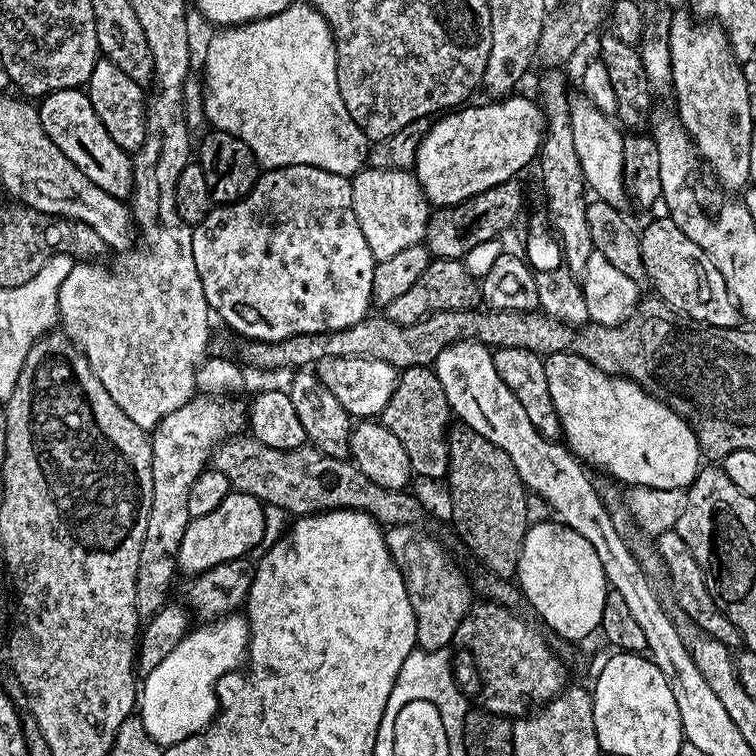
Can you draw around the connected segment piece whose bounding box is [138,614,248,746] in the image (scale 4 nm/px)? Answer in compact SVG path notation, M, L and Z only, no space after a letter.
M229 614L199 626L201 628L193 627L158 667L147 672L138 692L138 715L142 726L146 726L146 734L150 734L150 738L154 738L154 742L161 746L182 742L194 733L201 732L215 720L218 711L216 683L227 672L237 671L241 667L248 650L248 621L243 615Z

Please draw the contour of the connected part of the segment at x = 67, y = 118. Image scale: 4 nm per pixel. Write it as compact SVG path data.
M67 88L57 92L49 92L47 96L39 101L38 111L42 130L98 186L98 190L106 190L106 194L128 198L132 195L132 162L133 157L106 134L106 126L102 126L102 118L94 114L94 106L90 106L90 98L87 91L79 88Z

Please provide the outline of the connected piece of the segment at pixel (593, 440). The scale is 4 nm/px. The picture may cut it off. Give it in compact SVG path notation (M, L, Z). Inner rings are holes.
M571 351L552 352L544 357L544 365L550 398L554 398L554 410L560 419L563 443L577 460L593 469L601 468L606 475L621 480L624 486L684 490L694 482L696 473L702 467L700 439L669 404L657 396L651 396L641 384L634 384L623 376L606 374L586 358Z

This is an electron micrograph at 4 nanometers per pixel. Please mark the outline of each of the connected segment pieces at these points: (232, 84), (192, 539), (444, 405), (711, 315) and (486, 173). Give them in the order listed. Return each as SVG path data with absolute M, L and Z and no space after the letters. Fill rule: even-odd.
M294 2L289 8L282 10L282 14L274 14L261 20L252 20L249 24L224 26L217 32L220 33L208 44L208 53L204 56L204 78L202 77L202 84L206 89L203 93L204 114L207 123L213 129L229 132L238 138L242 138L242 142L246 142L246 146L250 146L254 158L259 162L261 169L264 170L285 168L291 164L305 164L351 178L361 168L365 167L370 141L364 135L364 131L350 118L350 114L342 102L342 94L338 94L336 43L332 40L332 27L328 25L326 18L317 8L312 7L311 3L308 2L304 2L304 5L300 5L300 2Z
M230 491L220 505L210 514L193 516L182 534L182 546L178 546L176 567L185 577L199 576L219 564L228 564L249 555L252 547L258 546L263 536L264 507L258 498L245 492Z
M428 366L405 368L399 373L396 389L390 394L390 402L386 402L382 413L382 422L390 434L398 437L398 442L406 446L406 454L410 457L410 466L417 477L425 476L428 480L443 481L448 475L448 434L450 431L450 409L446 390L442 390L442 382L438 382L435 371Z
M661 218L652 220L639 233L642 250L642 266L647 283L652 283L651 291L664 300L674 310L686 314L703 324L719 328L739 328L742 324L740 308L726 290L726 278L718 274L718 266L710 262L710 254L690 242L673 220Z
M513 94L495 102L488 102L492 104L476 104L473 108L464 106L459 110L449 111L435 121L437 124L433 123L429 127L416 151L414 169L416 181L422 186L429 205L457 204L474 194L482 194L482 190L490 190L490 186L498 186L502 182L519 177L519 172L531 160L533 163L537 159L546 131L544 113L535 99L527 100L520 95Z

